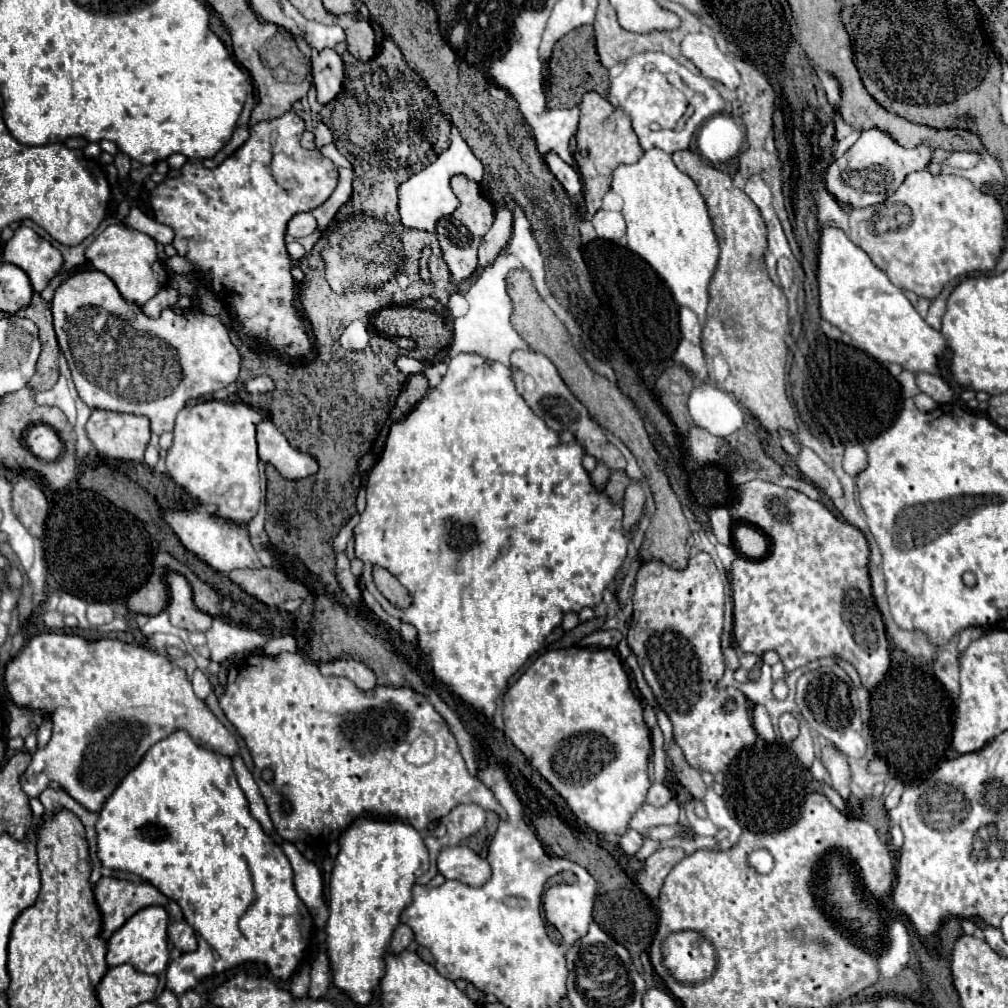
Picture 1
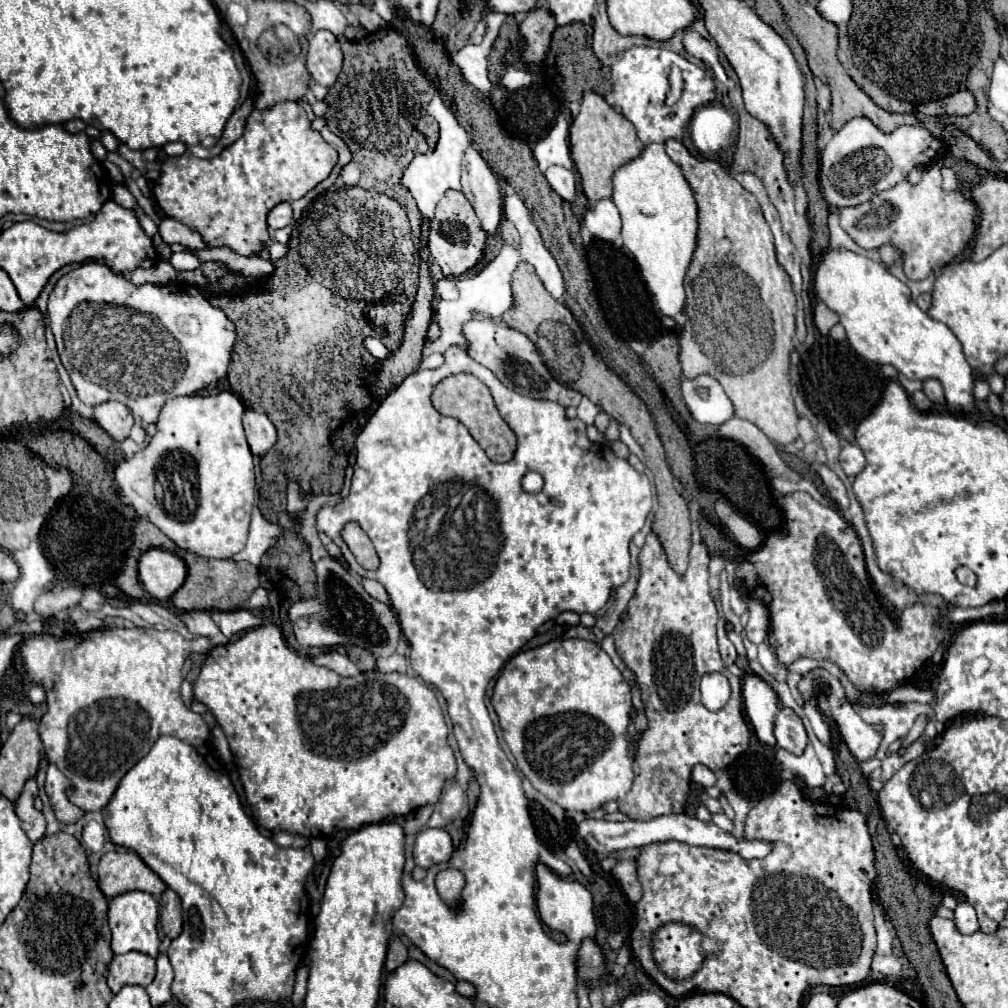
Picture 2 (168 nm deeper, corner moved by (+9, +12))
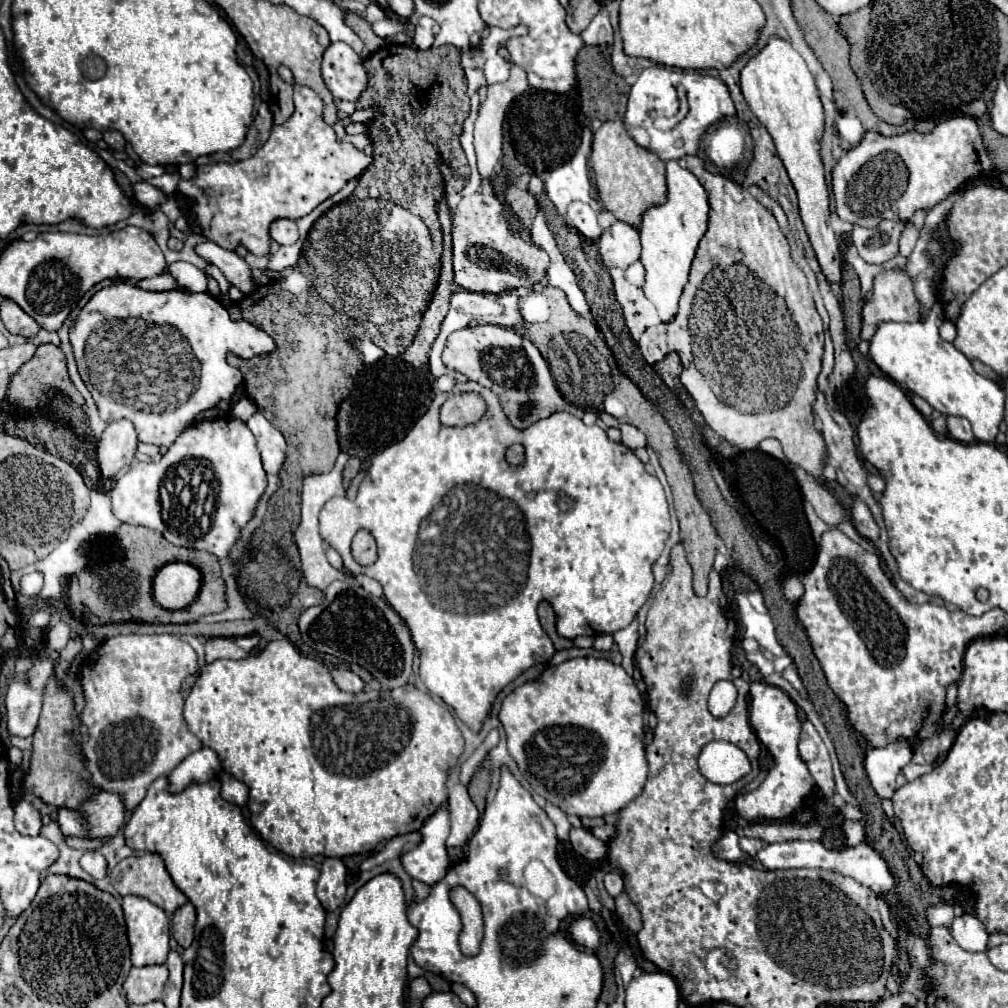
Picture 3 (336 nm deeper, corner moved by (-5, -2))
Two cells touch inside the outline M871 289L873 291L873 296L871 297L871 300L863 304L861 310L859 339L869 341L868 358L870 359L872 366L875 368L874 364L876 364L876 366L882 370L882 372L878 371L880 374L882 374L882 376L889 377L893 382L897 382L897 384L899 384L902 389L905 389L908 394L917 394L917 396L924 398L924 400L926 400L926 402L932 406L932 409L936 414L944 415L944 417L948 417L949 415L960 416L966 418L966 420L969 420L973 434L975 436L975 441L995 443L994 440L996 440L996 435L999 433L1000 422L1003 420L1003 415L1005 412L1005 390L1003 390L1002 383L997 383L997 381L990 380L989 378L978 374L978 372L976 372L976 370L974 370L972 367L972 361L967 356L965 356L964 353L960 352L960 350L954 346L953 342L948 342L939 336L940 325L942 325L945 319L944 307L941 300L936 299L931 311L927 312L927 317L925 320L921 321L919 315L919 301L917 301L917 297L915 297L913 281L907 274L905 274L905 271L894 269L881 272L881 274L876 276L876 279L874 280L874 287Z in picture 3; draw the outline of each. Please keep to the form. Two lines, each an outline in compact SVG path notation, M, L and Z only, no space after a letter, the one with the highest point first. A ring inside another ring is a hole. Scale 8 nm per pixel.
M894 269L881 272L871 289L873 296L861 310L859 339L869 341L878 323L914 322L920 318L913 281L905 271Z
M936 299L931 311L927 312L925 320L914 322L882 322L876 325L874 335L869 340L868 358L872 366L880 368L880 374L897 382L908 394L917 394L932 406L936 414L960 416L970 421L975 441L995 443L999 433L1000 422L1005 412L1005 390L1002 383L990 380L978 374L972 367L972 361L960 352L953 342L948 342L939 336L940 325L944 322L945 314L941 300Z

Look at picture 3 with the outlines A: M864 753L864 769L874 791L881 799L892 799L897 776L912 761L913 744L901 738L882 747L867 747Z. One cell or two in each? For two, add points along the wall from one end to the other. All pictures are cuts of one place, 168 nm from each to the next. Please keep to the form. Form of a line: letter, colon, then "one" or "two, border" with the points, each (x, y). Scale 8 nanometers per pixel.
A: one

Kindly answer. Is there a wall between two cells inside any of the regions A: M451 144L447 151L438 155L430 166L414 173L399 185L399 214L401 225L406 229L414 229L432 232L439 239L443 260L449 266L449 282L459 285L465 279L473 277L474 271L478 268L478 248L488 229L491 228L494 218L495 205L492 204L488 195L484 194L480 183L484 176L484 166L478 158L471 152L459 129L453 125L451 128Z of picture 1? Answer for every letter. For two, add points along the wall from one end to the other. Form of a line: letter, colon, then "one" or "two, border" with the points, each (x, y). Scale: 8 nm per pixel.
A: two, border (479, 183), (462, 173), (455, 174), (449, 180), (457, 205), (436, 222), (436, 231)

